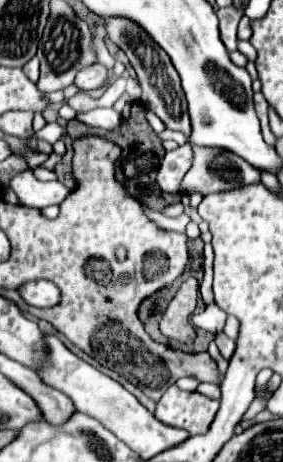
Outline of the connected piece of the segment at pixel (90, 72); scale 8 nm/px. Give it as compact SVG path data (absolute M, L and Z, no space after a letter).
M97 62L97 64L93 64L93 66L83 68L83 70L75 76L75 82L73 82L73 84L75 84L79 90L85 90L85 92L87 92L87 90L99 88L105 78L107 78L107 68Z

